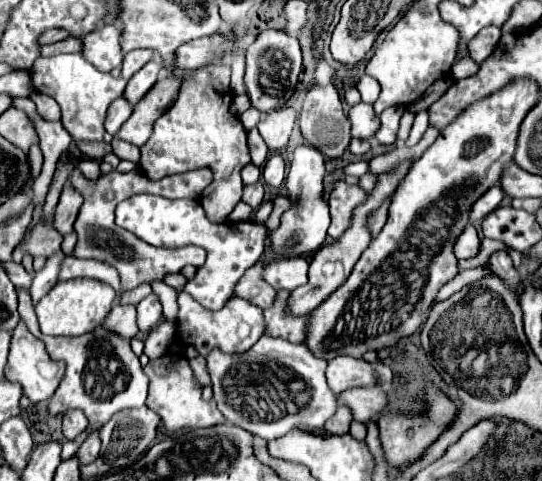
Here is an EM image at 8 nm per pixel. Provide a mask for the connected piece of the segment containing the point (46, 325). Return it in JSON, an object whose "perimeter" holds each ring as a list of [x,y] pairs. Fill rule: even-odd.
{"perimeter":[[[74,278],[66,282],[56,282],[54,288],[36,304],[40,330],[42,334],[50,334],[50,336],[80,336],[92,332],[96,326],[104,322],[114,300],[116,300],[114,288],[98,280]]]}

